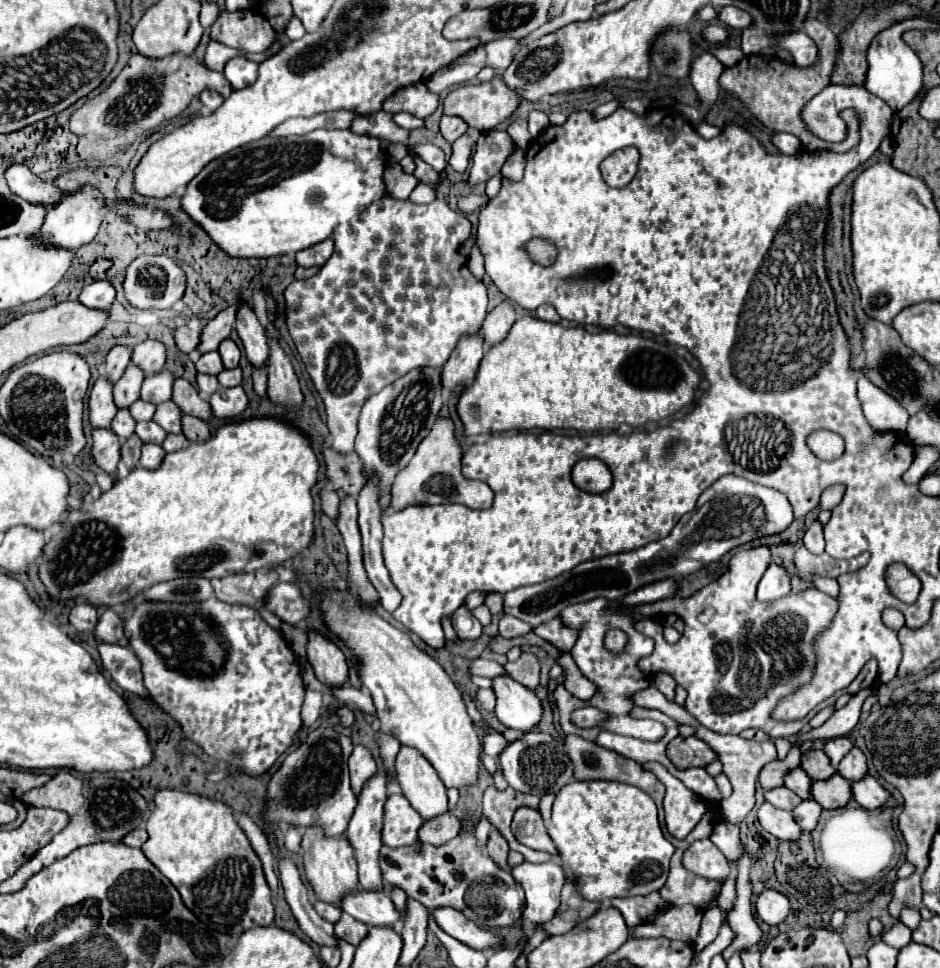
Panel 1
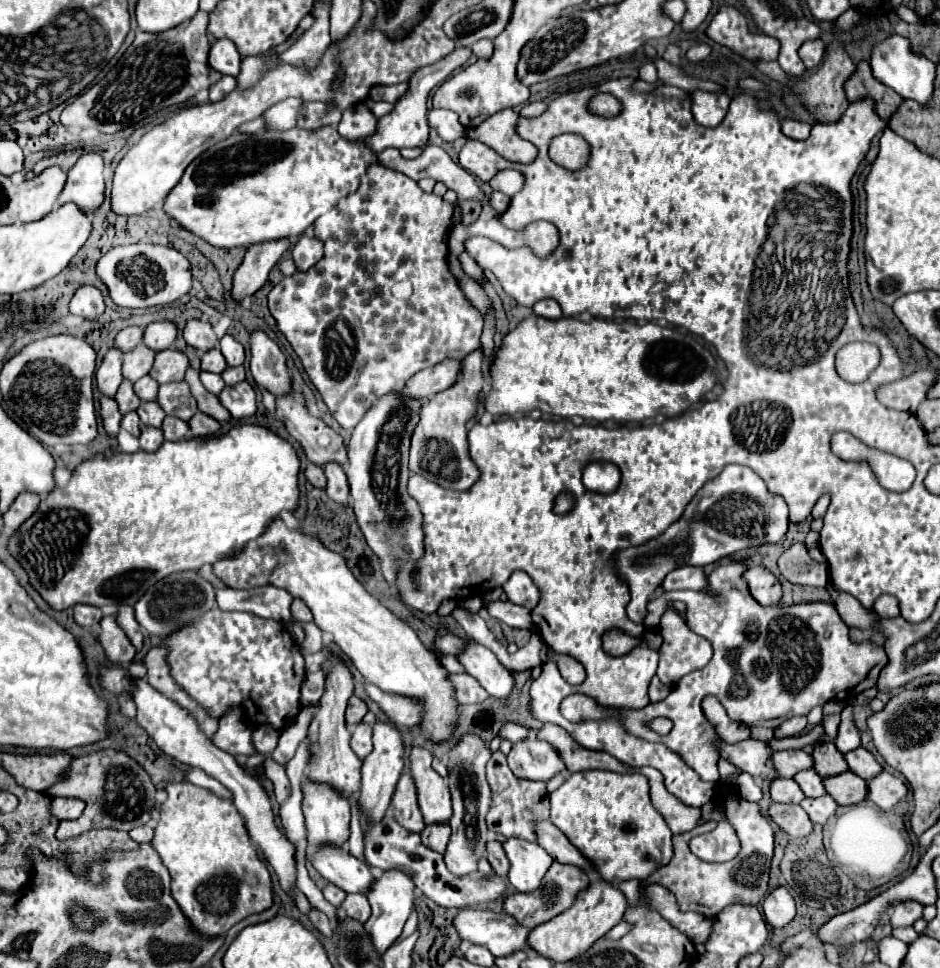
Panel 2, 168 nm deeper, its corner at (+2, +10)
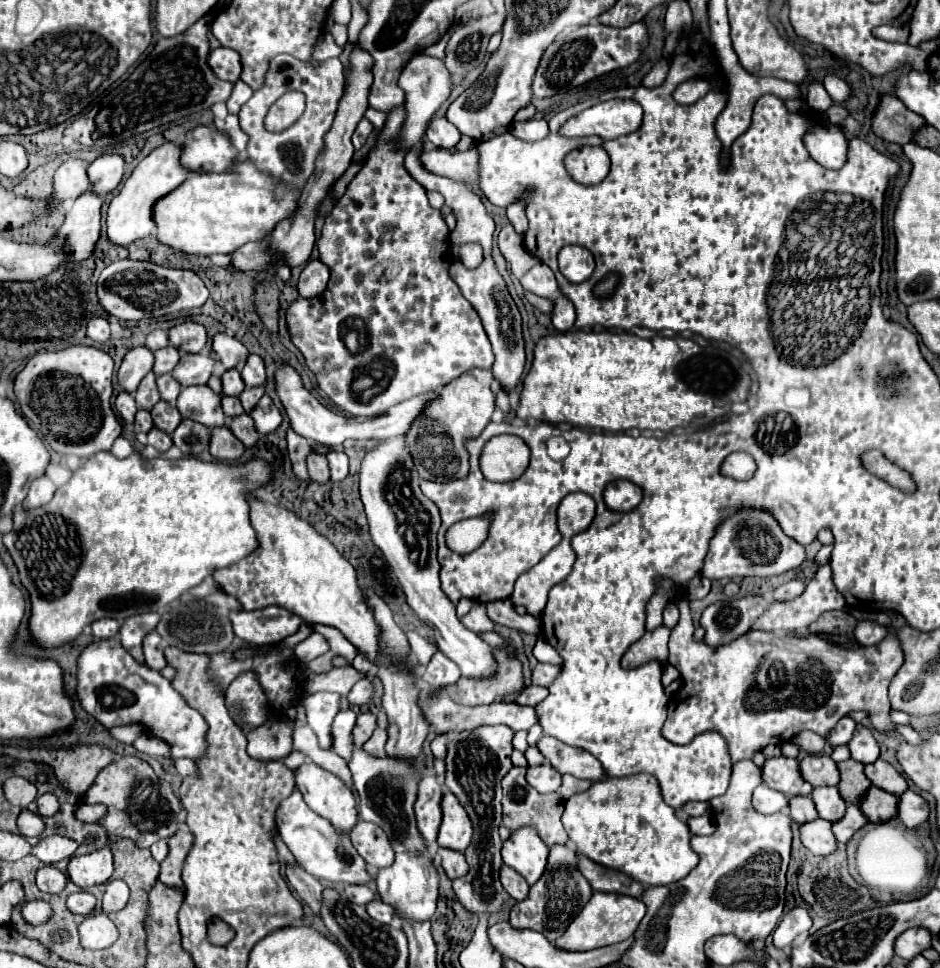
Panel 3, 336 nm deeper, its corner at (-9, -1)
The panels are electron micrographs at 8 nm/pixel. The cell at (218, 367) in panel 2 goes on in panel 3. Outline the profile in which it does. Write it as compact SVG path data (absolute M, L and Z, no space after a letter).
M227 370L221 376L221 382L223 382L223 394L227 394L227 396L239 396L245 390L245 384L237 370Z

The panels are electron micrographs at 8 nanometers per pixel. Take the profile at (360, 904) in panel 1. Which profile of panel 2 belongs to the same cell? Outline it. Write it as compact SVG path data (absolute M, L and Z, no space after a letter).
M320 847L310 851L310 857L318 873L344 893L368 893L374 883L370 867L342 847Z

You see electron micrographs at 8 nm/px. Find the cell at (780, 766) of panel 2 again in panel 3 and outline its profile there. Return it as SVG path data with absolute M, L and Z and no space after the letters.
M817 754L817 756L805 756L799 762L803 778L813 786L837 786L839 784L839 768L831 760L831 756Z

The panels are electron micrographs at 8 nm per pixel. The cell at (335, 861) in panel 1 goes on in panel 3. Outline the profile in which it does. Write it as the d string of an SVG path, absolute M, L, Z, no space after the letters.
M305 762L295 770L295 786L303 794L307 806L315 810L319 816L327 818L339 832L349 832L357 824L357 810L355 810L355 798L353 792L343 784L339 776L335 776L329 770L323 770L315 762Z

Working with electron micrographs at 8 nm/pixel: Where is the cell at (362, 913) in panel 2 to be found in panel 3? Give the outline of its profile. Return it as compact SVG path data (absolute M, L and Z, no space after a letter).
M375 898L373 902L369 902L369 904L365 906L365 910L367 910L367 914L369 914L371 918L375 918L375 920L381 922L381 924L389 924L389 922L393 920L393 910L391 910L391 906L387 906L385 902L381 902L379 898Z

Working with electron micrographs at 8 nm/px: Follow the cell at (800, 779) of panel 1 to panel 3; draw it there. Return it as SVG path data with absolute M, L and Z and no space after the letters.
M823 786L823 788L815 788L811 794L817 812L821 818L829 820L829 822L837 822L839 818L843 818L847 804L843 802L839 790L835 786Z

